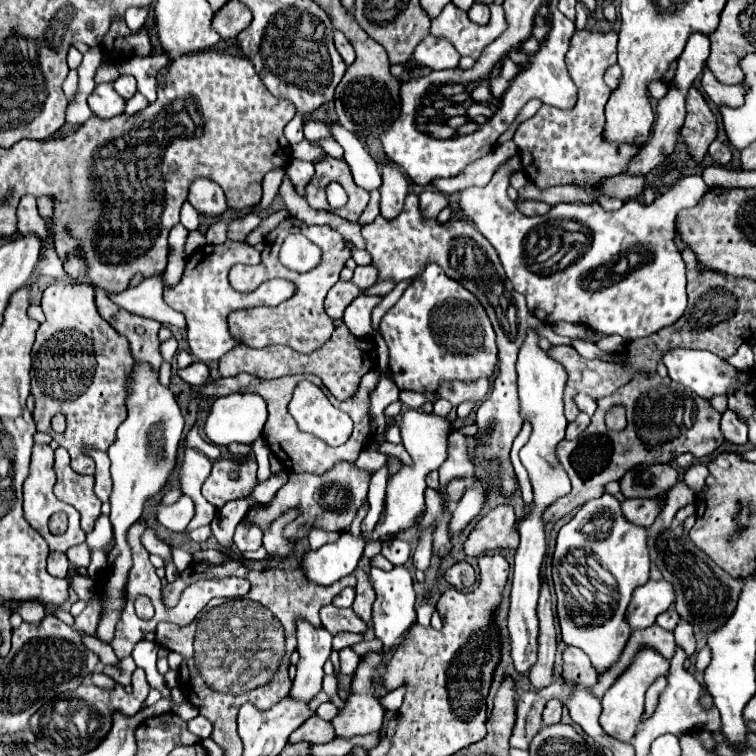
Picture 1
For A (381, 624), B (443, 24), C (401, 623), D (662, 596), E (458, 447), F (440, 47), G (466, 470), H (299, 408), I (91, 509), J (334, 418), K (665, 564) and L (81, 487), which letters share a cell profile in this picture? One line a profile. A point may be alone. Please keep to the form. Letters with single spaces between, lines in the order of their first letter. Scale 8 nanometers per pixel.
A C
B
D
E G
F
H J
I L
K

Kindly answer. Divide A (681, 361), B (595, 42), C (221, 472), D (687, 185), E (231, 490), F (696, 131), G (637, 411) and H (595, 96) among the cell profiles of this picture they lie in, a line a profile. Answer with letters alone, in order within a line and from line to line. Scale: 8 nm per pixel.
A
B H
C E
D
F
G

